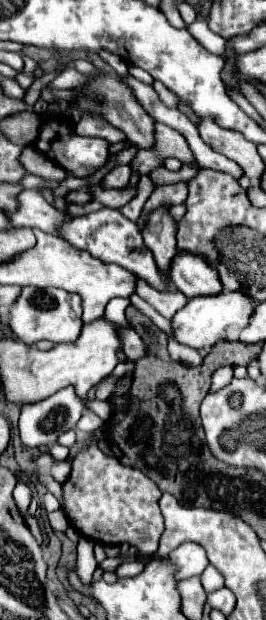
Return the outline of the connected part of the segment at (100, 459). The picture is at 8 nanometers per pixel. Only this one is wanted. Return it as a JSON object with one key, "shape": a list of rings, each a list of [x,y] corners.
{"shape":[[[90,441],[84,449],[80,449],[72,461],[72,473],[62,483],[62,497],[64,497],[64,515],[68,517],[70,525],[82,533],[86,539],[100,541],[102,545],[122,545],[128,543],[138,549],[138,555],[144,559],[150,559],[156,555],[158,539],[164,531],[164,517],[158,509],[160,489],[156,483],[152,483],[144,473],[122,465],[118,459],[106,457],[96,441]]]}

